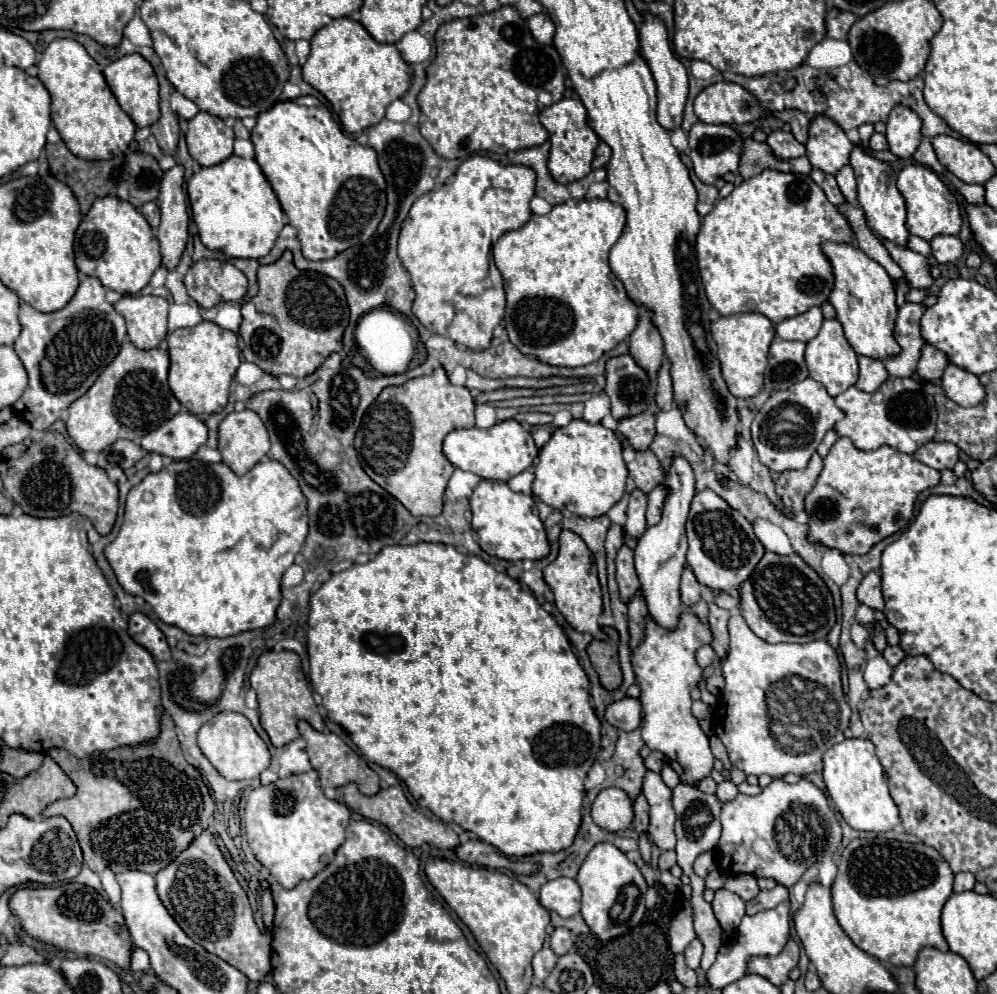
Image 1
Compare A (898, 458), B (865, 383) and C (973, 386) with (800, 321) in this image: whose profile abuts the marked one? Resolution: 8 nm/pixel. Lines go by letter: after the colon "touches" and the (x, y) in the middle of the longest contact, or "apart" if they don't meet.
A: apart
B: apart
C: apart

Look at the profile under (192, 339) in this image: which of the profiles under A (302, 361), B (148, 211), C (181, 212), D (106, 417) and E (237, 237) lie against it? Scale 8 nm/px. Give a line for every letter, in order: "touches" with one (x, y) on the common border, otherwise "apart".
A: touches (240, 346)
B: apart
C: apart
D: touches (167, 379)
E: apart

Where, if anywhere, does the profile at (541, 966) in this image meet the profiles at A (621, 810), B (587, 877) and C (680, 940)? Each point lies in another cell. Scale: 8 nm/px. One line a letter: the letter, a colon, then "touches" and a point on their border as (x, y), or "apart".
A: apart
B: apart
C: apart

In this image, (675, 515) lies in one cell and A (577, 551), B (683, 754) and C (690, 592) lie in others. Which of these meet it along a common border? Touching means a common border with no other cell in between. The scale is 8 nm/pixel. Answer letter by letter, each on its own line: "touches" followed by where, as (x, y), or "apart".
A: apart
B: touches (665, 627)
C: touches (679, 585)

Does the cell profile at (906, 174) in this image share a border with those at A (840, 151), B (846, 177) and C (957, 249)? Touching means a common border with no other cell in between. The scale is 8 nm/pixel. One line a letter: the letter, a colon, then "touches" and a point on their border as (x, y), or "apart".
A: apart
B: apart
C: touches (943, 234)

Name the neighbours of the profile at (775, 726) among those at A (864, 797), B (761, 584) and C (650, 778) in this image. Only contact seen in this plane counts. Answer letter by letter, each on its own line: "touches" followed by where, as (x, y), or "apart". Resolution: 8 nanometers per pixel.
A: touches (826, 750)
B: touches (772, 642)
C: apart

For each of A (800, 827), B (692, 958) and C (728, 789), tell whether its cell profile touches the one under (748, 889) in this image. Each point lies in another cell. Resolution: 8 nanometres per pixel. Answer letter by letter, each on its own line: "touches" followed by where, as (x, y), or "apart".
A: touches (743, 873)
B: apart
C: apart

